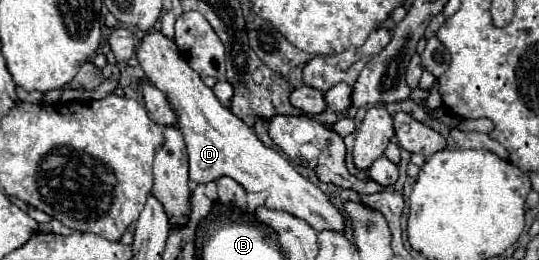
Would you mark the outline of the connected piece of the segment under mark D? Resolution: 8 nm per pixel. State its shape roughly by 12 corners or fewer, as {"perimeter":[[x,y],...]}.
{"perimeter":[[151,31],[137,57],[185,137],[191,181],[227,175],[315,231],[343,215]]}

